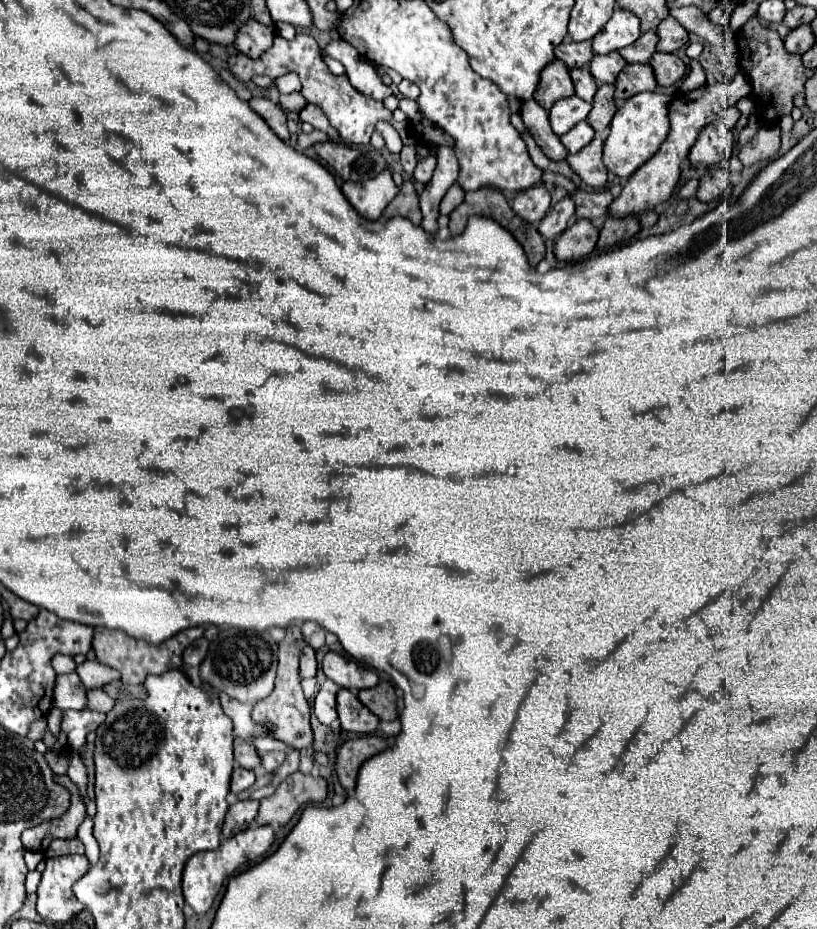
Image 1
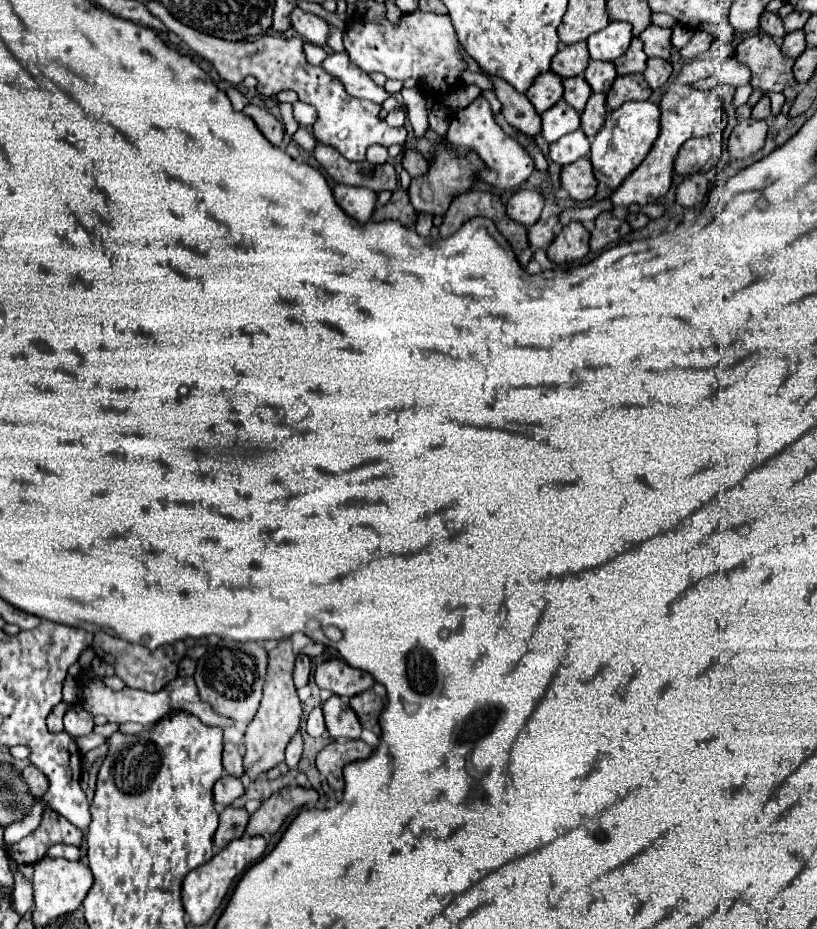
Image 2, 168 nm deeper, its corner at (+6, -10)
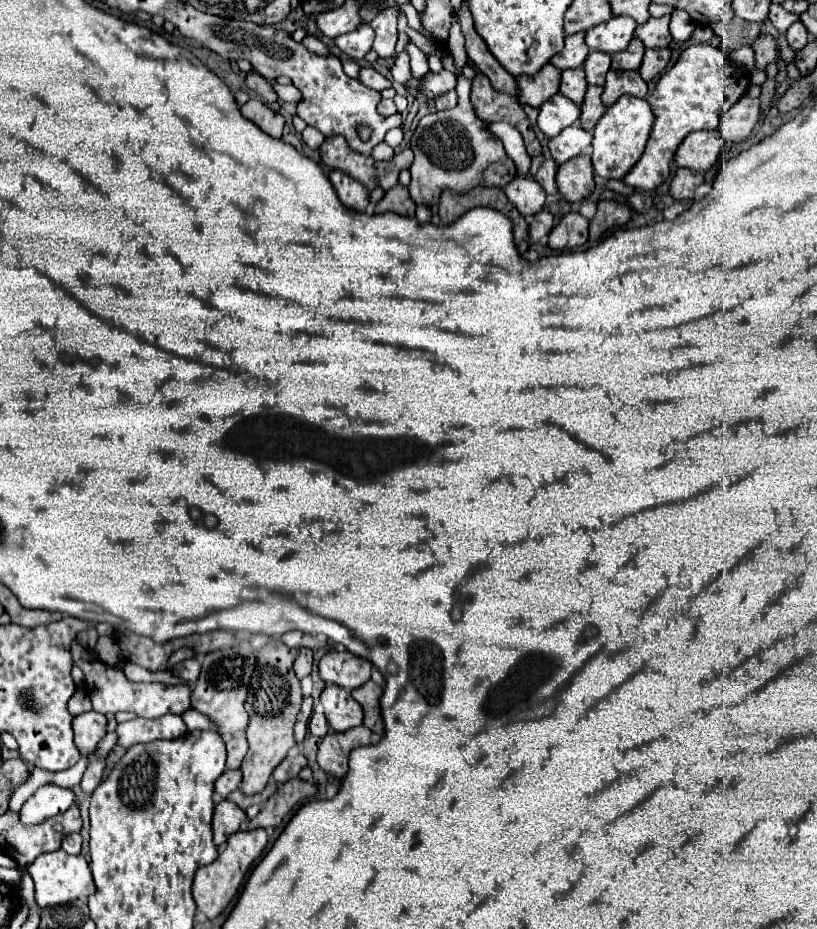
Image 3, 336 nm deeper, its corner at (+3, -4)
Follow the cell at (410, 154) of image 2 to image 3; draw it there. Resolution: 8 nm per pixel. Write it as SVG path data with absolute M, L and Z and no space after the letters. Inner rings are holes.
M331 136L319 148L323 164L329 168L337 168L347 172L351 178L365 184L369 190L383 188L389 190L397 184L397 176L403 168L409 168L413 162L413 152L403 150L395 154L387 162L375 162L371 156L361 156L359 152L351 150L345 138Z

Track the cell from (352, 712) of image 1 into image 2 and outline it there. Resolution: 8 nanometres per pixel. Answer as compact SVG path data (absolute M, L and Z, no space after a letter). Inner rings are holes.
M330 696L324 704L324 718L326 718L326 728L334 740L338 738L348 738L348 740L358 740L362 734L362 726L354 714L354 710L342 702L340 696Z

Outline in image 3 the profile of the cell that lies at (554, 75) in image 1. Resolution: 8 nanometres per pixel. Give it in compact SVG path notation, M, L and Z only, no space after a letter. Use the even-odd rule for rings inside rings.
M543 66L533 76L515 76L517 82L517 96L519 104L529 104L533 108L539 108L545 100L549 100L553 94L559 92L561 84L561 72L555 66Z

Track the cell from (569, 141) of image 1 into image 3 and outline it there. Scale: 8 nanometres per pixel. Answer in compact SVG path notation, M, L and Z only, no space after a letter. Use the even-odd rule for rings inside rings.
M573 124L549 140L549 150L557 164L565 164L567 160L579 156L581 150L587 148L589 144L591 144L591 134L585 132L579 124Z

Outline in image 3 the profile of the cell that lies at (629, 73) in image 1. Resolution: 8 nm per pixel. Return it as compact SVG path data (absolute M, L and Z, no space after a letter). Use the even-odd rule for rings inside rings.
M609 70L607 74L607 82L605 82L605 90L603 90L603 104L611 106L615 104L623 94L631 94L631 96L639 96L645 98L647 94L647 84L641 78L641 74L637 70Z

